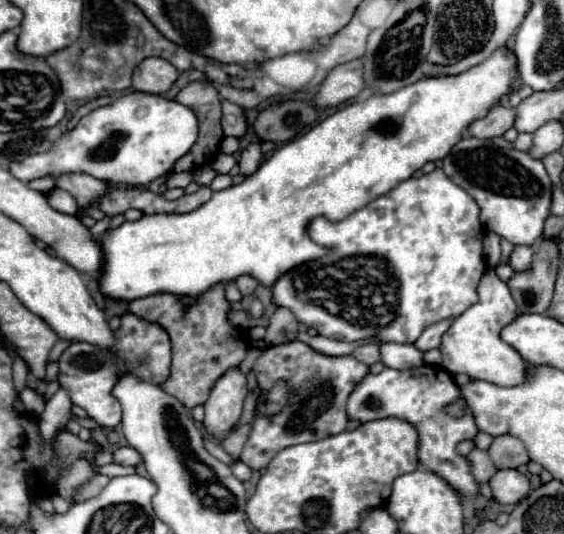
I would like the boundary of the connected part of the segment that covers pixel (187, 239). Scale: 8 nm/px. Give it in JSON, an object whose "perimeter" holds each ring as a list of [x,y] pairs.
{"perimeter":[[[503,44],[487,60],[457,76],[423,78],[393,94],[373,94],[363,102],[347,104],[303,136],[275,150],[253,176],[247,176],[237,186],[215,192],[201,208],[189,214],[143,216],[137,222],[125,222],[117,230],[105,232],[101,240],[105,250],[105,266],[99,278],[101,292],[127,302],[157,292],[197,296],[217,282],[231,282],[243,274],[253,276],[265,288],[273,288],[273,284],[297,264],[317,260],[329,252],[329,248],[309,238],[307,226],[313,218],[325,216],[329,222],[343,220],[399,182],[411,178],[427,162],[445,158],[475,120],[485,118],[505,94],[513,92],[517,78],[517,58],[513,50]]]}

